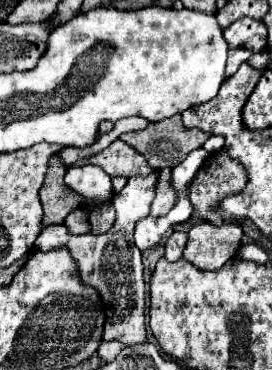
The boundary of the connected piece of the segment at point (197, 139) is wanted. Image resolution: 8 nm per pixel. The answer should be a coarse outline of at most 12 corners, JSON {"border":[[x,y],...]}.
{"border":[[181,116],[119,136],[153,170],[173,168],[209,134]]}

